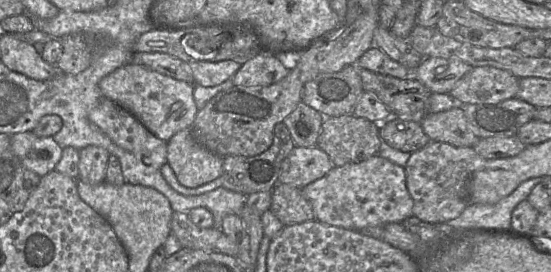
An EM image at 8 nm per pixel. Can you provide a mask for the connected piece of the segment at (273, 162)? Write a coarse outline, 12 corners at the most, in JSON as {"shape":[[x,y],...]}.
{"shape":[[287,126],[253,156],[223,158],[222,186],[250,195],[279,184],[295,148]]}

